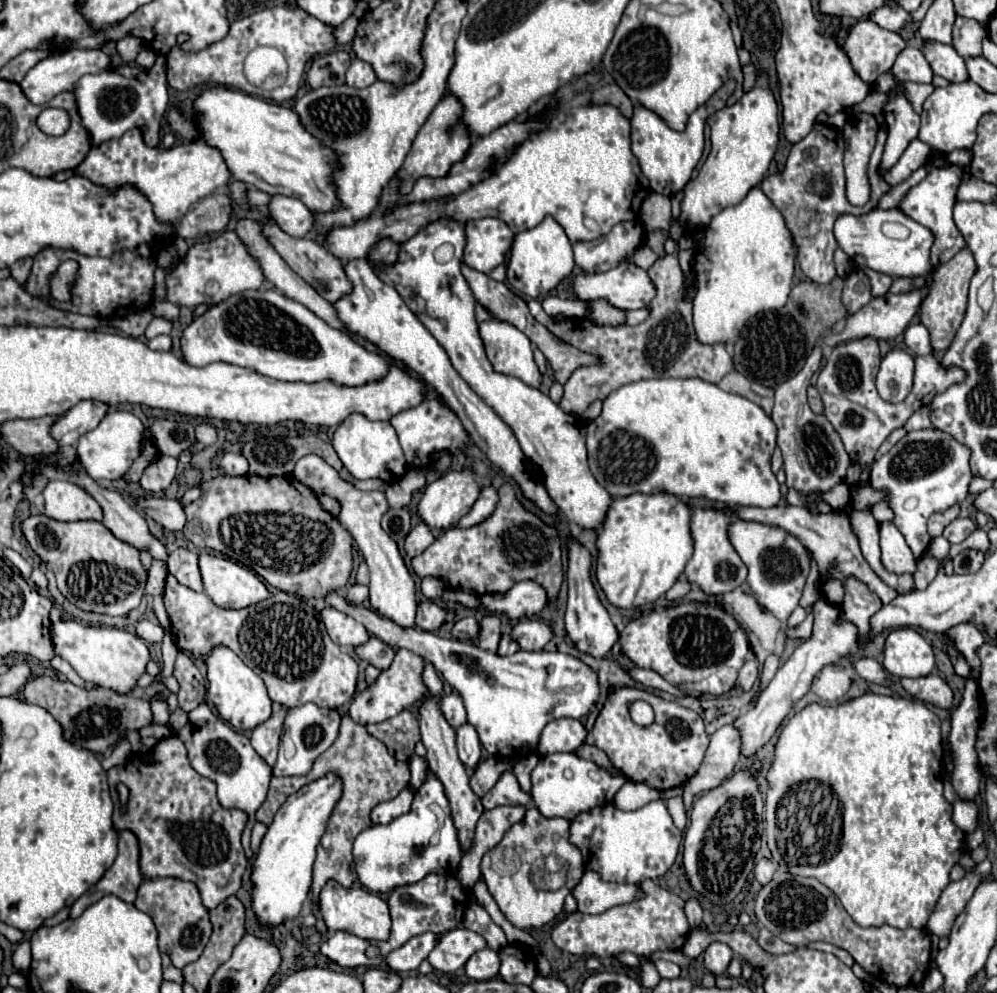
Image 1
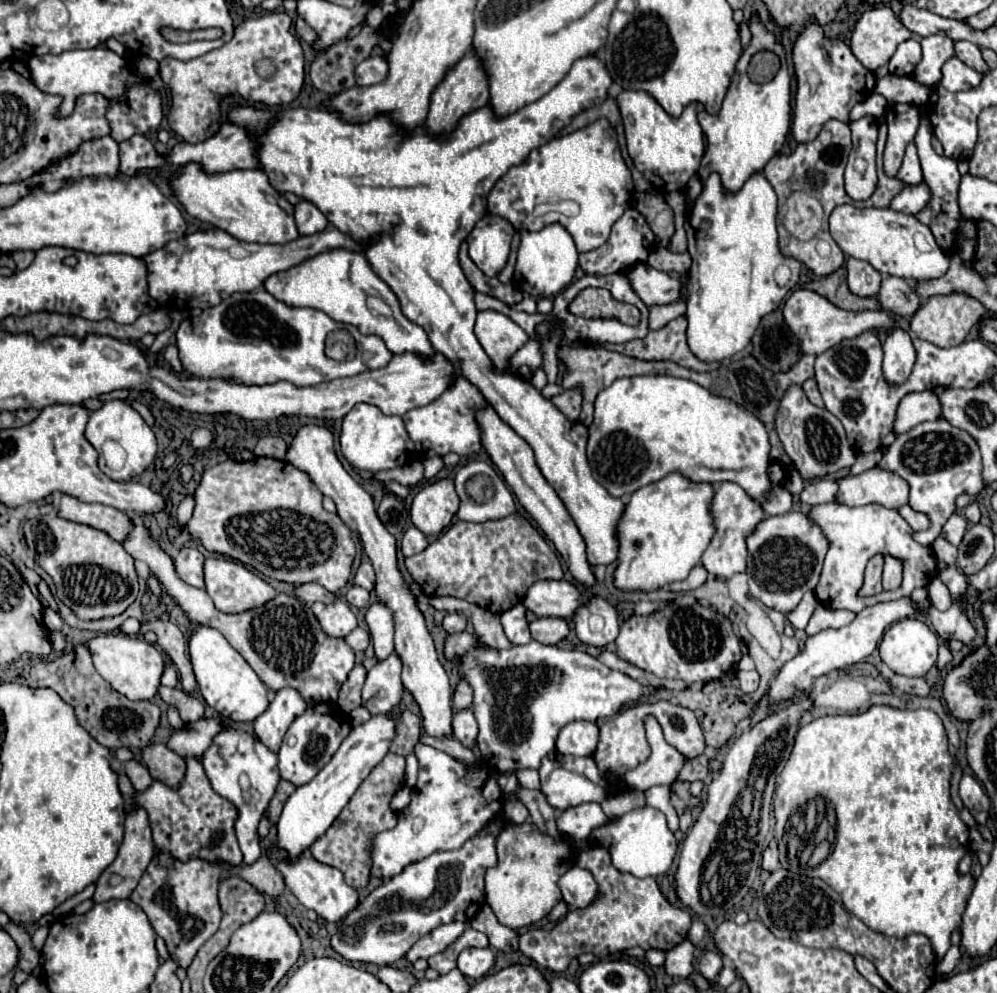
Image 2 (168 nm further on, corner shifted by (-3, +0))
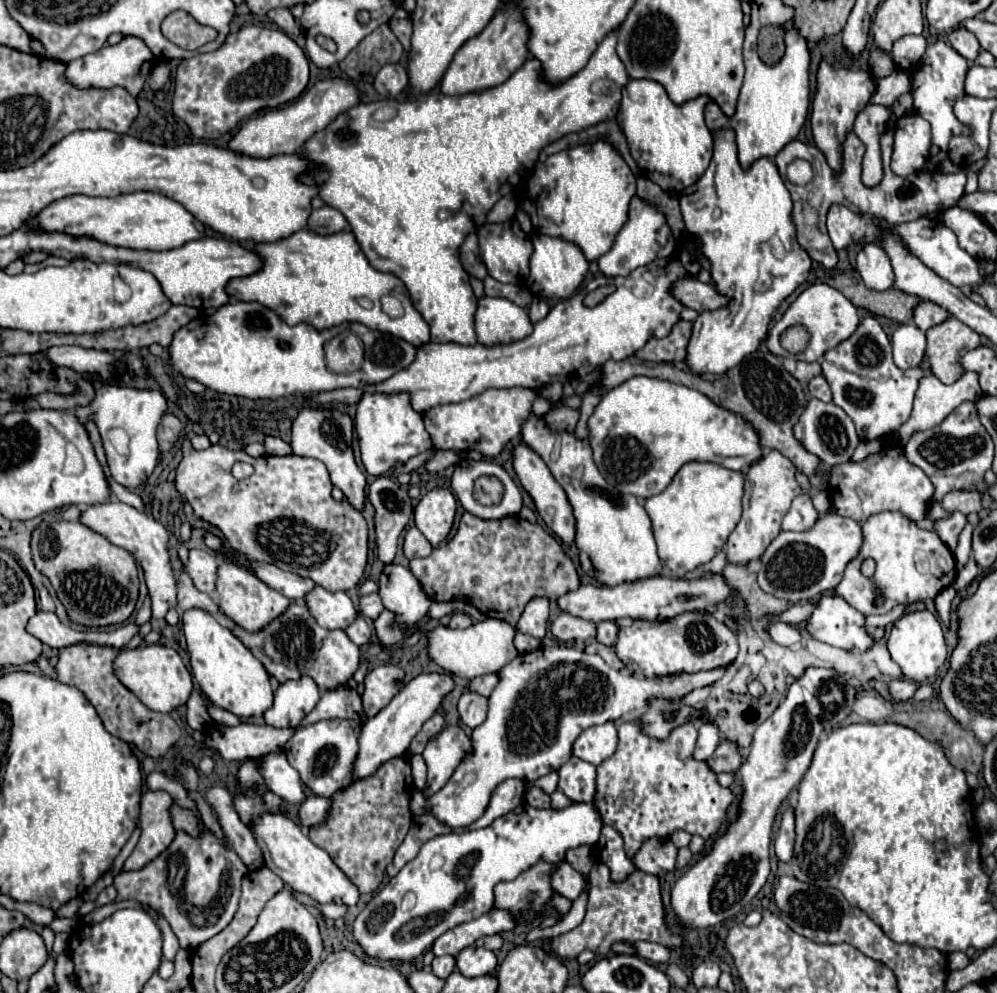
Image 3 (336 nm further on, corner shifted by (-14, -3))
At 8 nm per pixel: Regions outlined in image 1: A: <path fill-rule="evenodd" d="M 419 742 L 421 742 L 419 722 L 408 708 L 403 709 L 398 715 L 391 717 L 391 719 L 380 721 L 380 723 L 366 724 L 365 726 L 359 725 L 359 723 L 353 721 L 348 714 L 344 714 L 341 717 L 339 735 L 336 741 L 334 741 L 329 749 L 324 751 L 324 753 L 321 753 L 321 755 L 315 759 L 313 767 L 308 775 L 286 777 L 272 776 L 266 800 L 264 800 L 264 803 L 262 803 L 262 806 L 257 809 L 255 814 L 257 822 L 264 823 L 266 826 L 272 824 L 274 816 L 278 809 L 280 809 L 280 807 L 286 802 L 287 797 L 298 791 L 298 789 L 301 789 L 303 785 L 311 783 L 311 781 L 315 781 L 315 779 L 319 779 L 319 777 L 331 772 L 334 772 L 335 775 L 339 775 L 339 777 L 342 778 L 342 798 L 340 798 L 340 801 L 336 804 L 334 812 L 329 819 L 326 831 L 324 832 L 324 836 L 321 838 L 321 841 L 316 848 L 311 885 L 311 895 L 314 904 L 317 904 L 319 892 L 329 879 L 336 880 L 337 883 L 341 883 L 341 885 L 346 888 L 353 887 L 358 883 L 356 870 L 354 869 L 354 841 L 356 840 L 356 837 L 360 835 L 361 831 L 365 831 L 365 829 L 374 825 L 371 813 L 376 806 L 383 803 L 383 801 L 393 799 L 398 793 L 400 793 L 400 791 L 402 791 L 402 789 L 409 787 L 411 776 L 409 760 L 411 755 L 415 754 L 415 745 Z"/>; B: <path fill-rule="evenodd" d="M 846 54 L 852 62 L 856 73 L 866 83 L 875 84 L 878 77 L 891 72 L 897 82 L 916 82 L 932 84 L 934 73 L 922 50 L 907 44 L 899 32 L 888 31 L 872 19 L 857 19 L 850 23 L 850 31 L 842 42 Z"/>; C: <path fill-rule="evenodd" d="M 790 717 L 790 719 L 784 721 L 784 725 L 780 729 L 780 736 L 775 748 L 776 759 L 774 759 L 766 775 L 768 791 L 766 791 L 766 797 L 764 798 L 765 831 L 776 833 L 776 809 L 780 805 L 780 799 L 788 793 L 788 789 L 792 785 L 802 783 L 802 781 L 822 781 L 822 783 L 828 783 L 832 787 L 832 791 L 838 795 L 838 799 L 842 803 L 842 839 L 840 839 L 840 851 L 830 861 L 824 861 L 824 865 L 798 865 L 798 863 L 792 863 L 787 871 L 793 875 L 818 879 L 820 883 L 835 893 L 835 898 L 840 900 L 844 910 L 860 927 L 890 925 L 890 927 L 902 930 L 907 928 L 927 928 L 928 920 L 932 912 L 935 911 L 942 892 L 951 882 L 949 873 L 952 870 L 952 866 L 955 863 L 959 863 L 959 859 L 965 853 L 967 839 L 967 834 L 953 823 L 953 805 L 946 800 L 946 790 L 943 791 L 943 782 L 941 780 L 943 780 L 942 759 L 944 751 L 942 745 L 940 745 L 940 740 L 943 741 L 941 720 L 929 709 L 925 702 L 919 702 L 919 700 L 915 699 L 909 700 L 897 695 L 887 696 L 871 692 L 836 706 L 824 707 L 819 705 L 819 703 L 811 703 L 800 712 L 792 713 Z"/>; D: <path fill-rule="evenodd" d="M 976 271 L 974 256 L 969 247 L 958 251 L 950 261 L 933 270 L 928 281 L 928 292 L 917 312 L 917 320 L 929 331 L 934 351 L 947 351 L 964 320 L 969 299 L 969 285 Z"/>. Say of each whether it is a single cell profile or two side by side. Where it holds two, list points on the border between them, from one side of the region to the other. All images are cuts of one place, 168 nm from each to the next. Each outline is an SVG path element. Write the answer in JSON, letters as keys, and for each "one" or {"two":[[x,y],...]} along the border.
{"A":{"two":[[365,726],[364,728],[385,746],[389,754],[399,760],[408,762]]},"B":{"two":[[907,44],[895,57],[893,65],[889,69],[890,71]]},"C":"one","D":"one"}

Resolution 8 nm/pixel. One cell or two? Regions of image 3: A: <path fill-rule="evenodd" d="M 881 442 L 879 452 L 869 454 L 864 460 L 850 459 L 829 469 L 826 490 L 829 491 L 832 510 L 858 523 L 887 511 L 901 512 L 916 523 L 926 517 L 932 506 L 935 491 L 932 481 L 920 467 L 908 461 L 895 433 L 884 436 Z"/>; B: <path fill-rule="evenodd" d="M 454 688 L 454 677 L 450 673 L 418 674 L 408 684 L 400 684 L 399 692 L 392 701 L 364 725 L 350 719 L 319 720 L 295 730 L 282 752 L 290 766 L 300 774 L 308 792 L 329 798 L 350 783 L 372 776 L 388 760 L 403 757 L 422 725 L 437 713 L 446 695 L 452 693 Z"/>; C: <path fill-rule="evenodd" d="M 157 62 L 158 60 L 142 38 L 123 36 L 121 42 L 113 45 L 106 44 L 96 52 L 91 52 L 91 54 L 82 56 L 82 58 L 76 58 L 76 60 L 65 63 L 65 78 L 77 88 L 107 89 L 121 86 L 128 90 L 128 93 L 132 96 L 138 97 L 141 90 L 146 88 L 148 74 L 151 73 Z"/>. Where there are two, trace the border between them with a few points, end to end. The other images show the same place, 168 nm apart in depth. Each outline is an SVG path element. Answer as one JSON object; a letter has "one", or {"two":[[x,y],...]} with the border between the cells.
{"A":"one","B":{"two":[[363,725],[358,738],[358,753],[353,766],[353,778],[355,780]]},"C":"one"}

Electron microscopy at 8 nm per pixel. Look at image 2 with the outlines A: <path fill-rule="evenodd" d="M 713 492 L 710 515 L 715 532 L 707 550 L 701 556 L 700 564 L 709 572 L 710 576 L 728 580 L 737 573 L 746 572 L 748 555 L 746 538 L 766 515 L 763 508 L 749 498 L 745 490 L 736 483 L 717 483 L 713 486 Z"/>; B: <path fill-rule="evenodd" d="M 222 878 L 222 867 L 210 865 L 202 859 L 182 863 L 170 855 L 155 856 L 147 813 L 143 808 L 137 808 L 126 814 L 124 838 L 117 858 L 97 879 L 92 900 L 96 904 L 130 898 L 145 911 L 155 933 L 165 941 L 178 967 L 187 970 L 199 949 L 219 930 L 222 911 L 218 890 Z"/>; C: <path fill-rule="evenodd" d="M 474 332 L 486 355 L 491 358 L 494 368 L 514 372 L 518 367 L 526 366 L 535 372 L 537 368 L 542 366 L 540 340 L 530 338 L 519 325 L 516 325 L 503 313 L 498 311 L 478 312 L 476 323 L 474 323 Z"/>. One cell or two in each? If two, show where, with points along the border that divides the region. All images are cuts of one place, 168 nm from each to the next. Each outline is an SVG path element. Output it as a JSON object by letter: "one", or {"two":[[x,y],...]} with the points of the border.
{"A":"one","B":{"two":[[154,855],[130,893],[130,897]]},"C":{"two":[[530,338],[510,358],[509,366],[504,370]]}}

